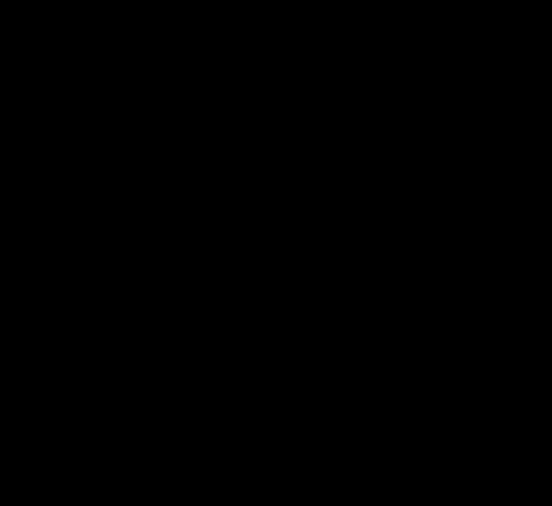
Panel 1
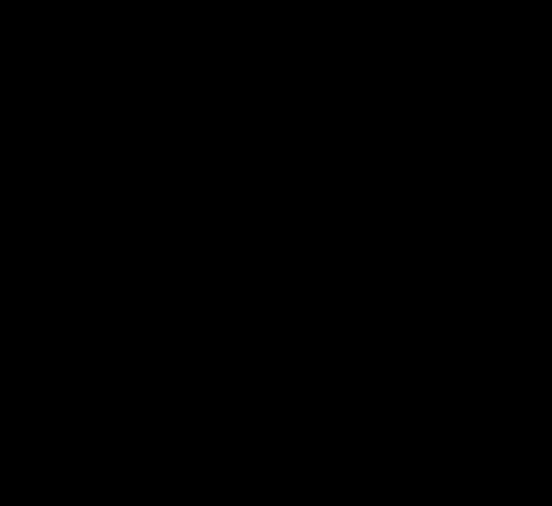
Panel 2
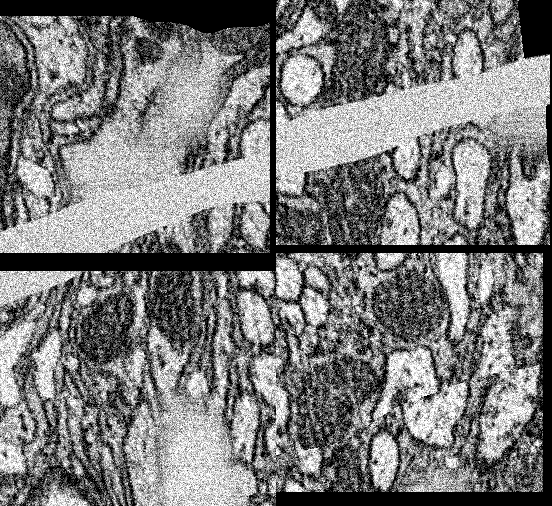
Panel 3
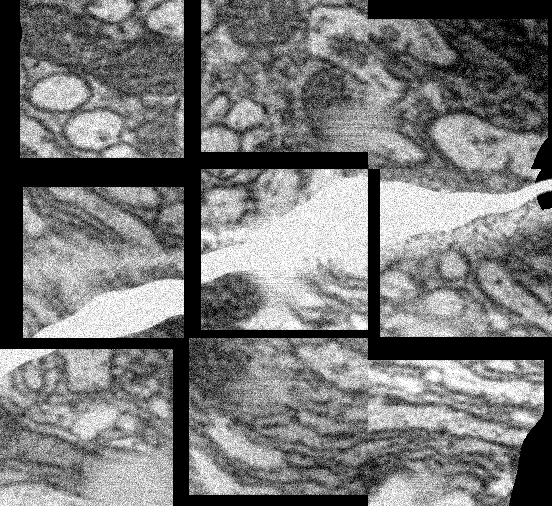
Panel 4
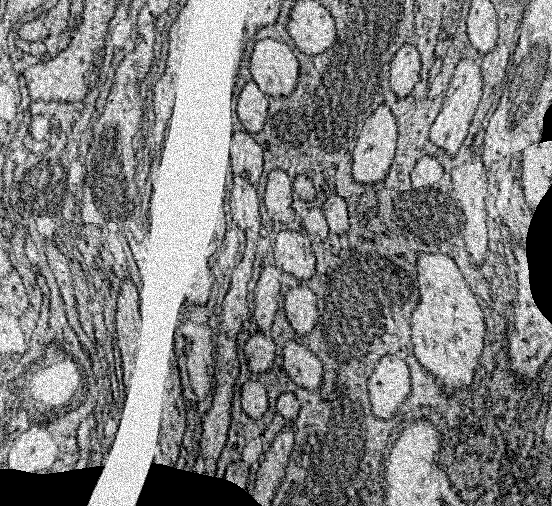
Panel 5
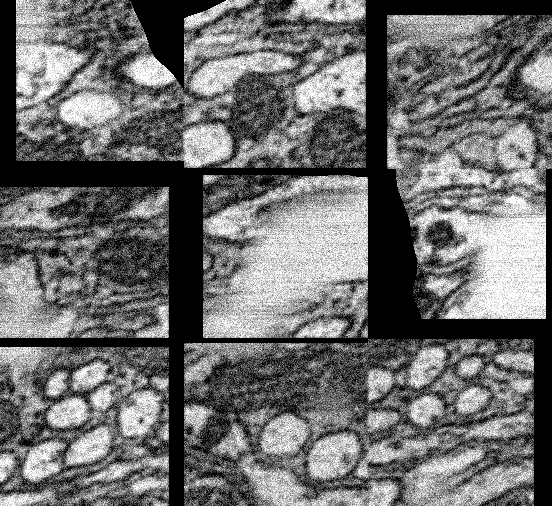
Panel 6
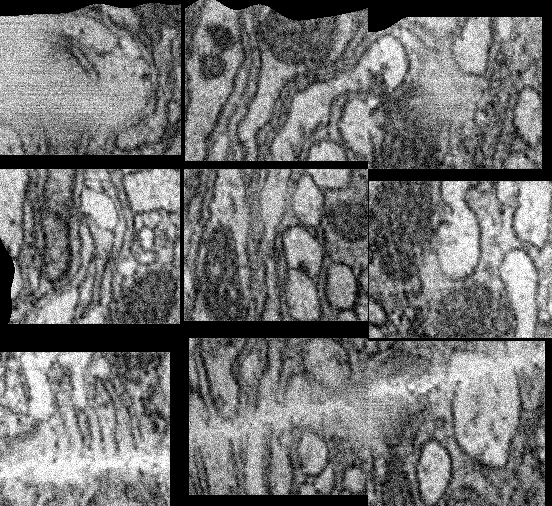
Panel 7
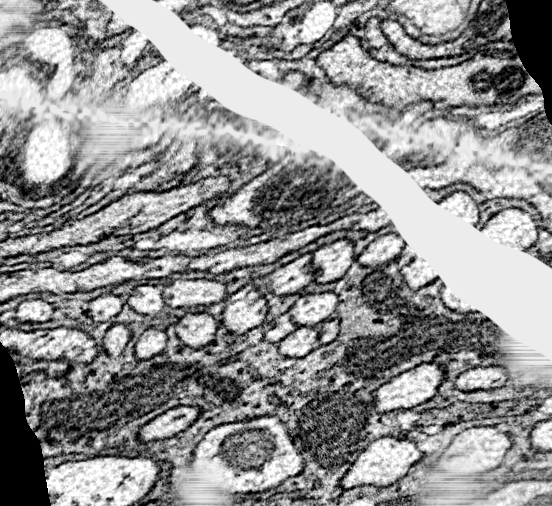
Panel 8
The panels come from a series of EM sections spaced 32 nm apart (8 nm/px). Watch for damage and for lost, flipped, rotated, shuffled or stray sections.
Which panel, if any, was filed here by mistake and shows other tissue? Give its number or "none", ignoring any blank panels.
none

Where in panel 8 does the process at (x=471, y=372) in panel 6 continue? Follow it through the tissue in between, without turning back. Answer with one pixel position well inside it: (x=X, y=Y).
(x=116, y=340)

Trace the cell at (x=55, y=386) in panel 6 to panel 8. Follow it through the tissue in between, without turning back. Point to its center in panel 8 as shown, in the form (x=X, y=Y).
(x=330, y=328)

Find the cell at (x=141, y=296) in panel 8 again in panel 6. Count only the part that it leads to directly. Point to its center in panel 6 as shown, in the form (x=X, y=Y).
(x=422, y=410)

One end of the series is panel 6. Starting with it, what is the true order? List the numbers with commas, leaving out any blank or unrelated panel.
6, 5, 7, 3, 4, 8

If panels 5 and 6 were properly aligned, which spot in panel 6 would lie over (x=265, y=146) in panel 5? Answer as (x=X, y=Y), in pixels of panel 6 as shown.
(x=26, y=444)

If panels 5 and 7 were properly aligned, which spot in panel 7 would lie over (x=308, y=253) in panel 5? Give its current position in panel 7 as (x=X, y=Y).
(x=342, y=362)

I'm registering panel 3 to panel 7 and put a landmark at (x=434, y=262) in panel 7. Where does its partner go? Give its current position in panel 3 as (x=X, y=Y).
(x=369, y=260)

